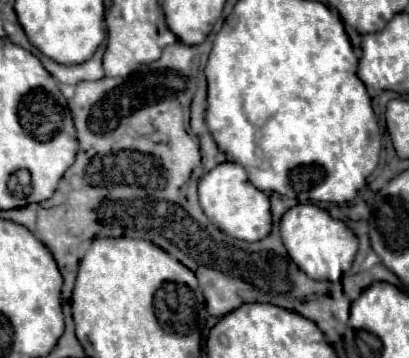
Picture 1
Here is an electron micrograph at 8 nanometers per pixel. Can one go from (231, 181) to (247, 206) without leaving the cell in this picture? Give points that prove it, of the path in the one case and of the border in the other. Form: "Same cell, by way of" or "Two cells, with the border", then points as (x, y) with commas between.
Same cell, by way of (241, 193)

